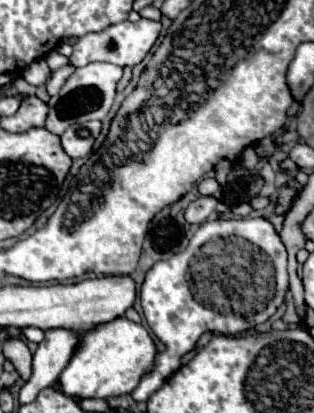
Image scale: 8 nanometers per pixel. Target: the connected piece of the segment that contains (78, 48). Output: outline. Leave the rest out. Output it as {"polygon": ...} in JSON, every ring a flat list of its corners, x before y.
{"polygon":[[141,19,137,23,133,23,133,21,121,21,117,25,107,27,105,31,89,33,89,35,81,37,73,45,73,55,69,57,69,61,75,67,85,67,85,65,95,63,95,61,113,63,113,65,119,65,119,67,135,67,151,51,151,47,155,45,159,33,161,33,161,23,157,23,157,21,149,21,149,19]]}

